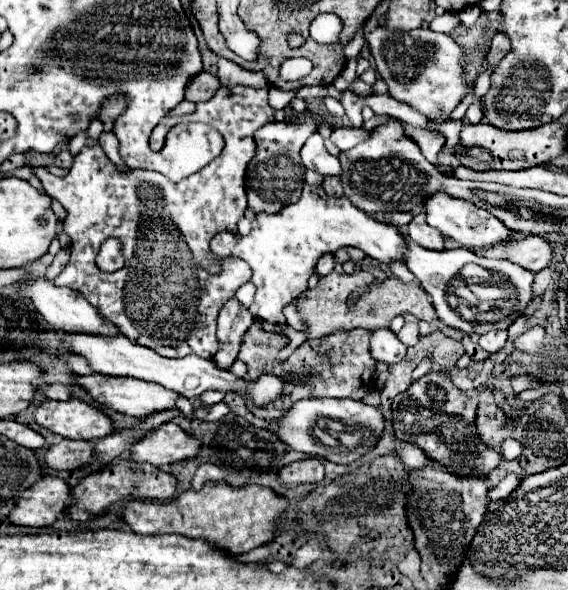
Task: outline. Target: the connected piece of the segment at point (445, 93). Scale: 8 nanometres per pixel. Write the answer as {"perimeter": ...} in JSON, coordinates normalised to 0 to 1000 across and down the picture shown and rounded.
{"perimeter":[[[665,44],[644,58],[644,75],[658,95],[662,122],[680,139],[690,166],[722,176],[736,190],[761,197],[771,207],[789,203],[785,193],[810,176],[810,166],[820,156],[813,122],[817,88],[789,58],[771,58],[754,47],[704,54]]]}

